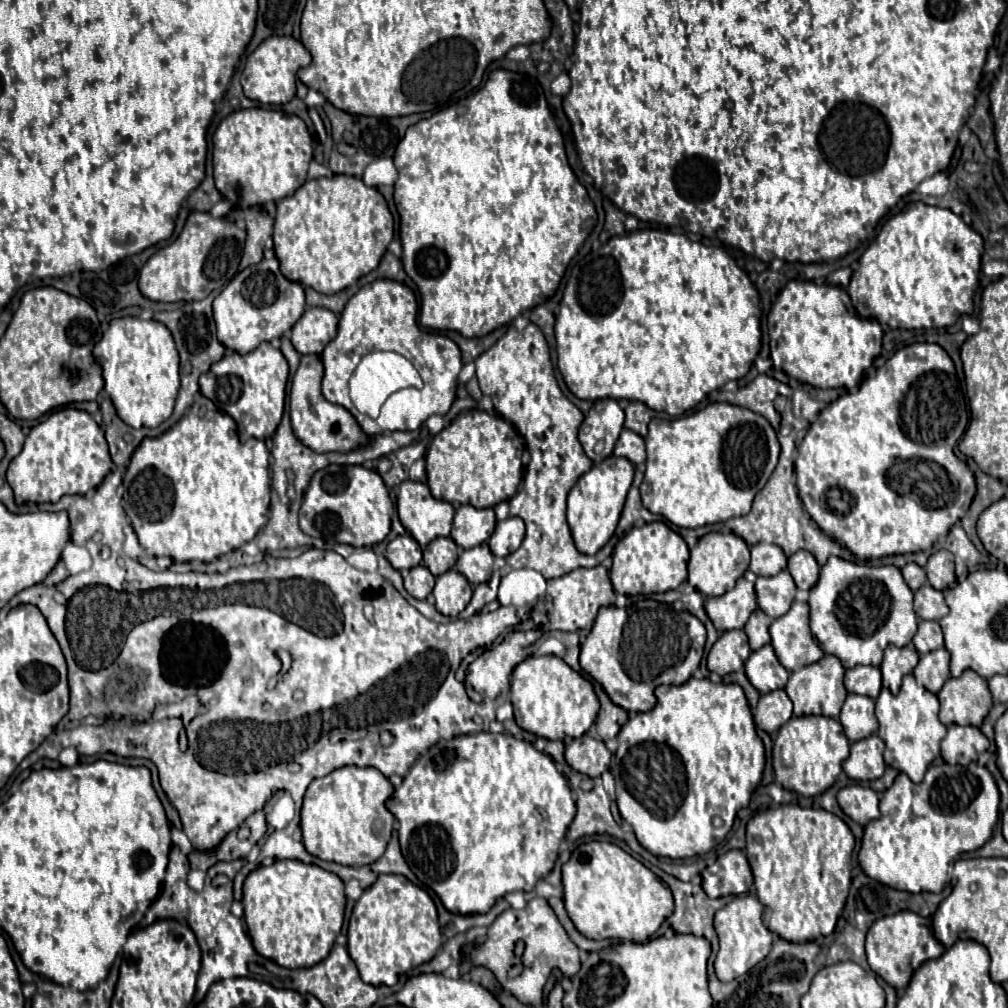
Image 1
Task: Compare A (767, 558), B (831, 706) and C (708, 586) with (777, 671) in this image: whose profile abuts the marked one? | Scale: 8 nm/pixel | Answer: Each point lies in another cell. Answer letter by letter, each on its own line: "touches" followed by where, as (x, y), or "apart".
A: apart
B: touches (787, 680)
C: apart

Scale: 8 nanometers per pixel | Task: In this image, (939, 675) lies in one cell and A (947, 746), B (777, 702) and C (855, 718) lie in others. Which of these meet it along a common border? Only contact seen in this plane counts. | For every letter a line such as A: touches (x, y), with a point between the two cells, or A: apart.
A: apart
B: apart
C: apart

